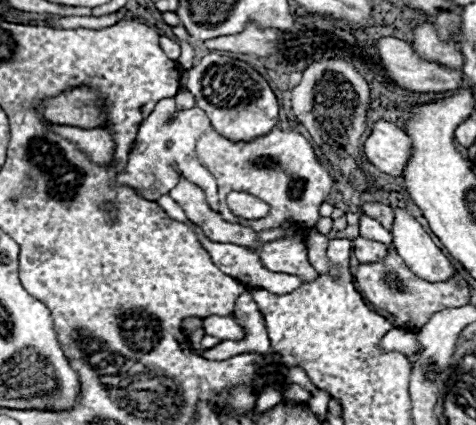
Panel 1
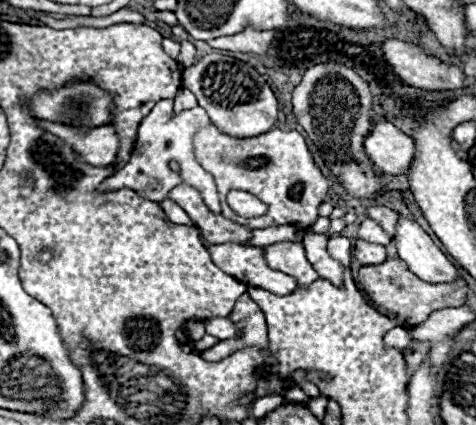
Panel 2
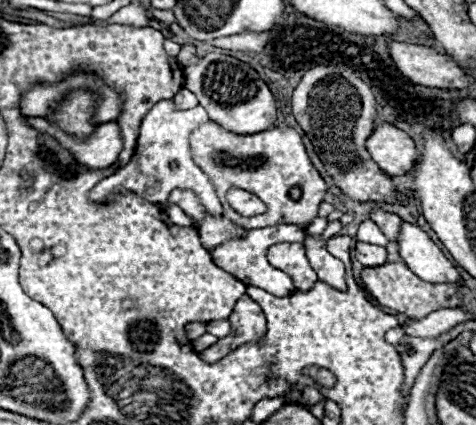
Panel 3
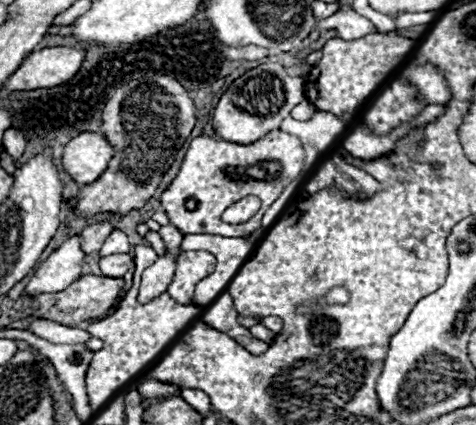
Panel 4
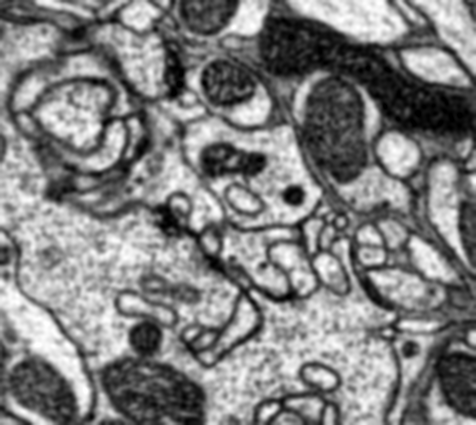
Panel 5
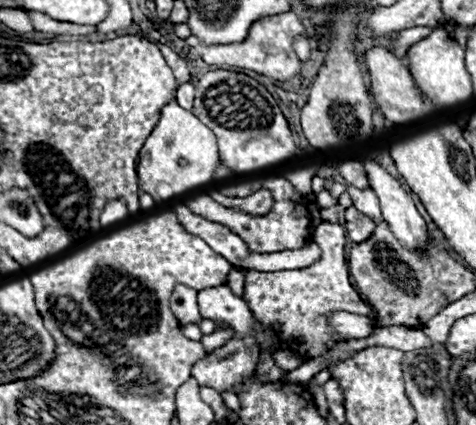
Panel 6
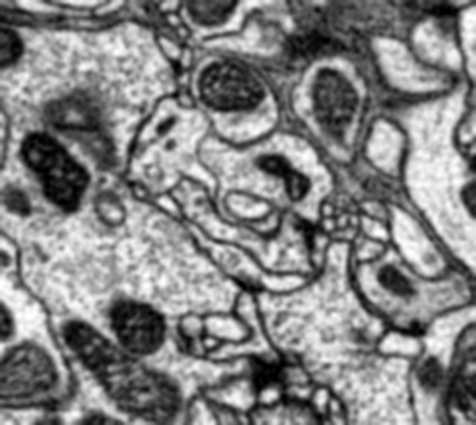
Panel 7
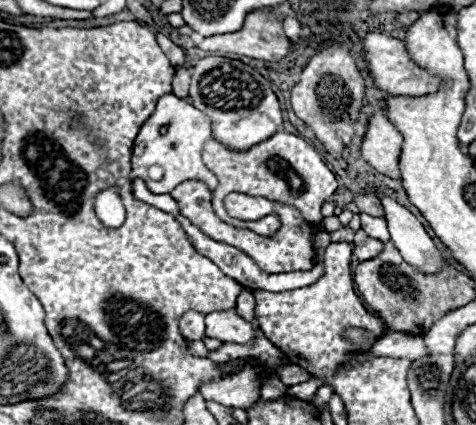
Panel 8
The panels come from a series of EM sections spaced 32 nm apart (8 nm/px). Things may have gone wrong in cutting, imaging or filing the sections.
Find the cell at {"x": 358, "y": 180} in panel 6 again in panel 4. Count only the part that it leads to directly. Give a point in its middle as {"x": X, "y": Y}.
{"x": 94, "y": 236}

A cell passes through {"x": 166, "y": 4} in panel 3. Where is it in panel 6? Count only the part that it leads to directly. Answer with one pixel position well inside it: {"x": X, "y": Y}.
{"x": 180, "y": 15}

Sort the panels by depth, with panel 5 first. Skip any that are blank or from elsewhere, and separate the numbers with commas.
5, 4, 3, 2, 1, 7, 8, 6

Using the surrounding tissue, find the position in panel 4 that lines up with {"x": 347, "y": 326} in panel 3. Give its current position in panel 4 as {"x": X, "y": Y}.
{"x": 140, "y": 337}

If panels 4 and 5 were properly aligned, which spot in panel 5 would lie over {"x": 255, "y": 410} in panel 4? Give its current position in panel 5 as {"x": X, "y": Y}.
{"x": 210, "y": 419}

